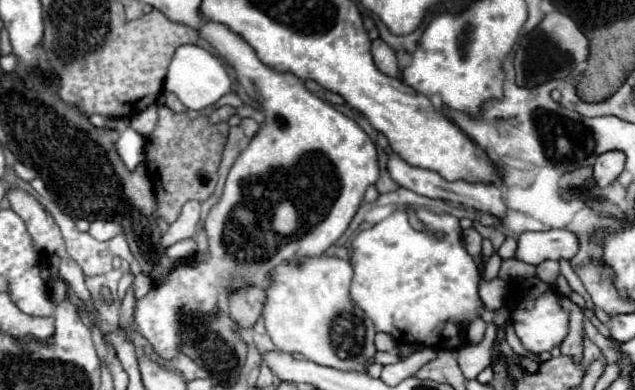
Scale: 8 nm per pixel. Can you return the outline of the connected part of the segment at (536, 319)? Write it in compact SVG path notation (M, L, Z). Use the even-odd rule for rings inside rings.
M547 291L535 301L513 297L513 325L523 347L533 353L551 351L567 335L567 313L557 303L557 293Z

